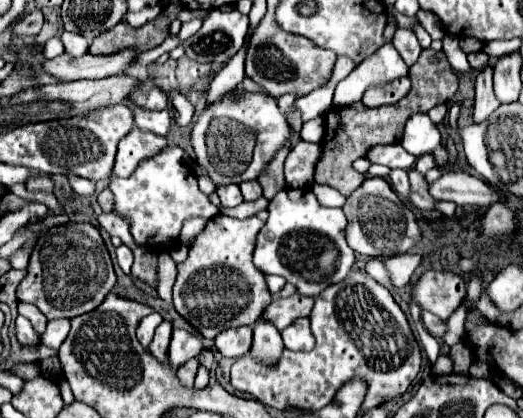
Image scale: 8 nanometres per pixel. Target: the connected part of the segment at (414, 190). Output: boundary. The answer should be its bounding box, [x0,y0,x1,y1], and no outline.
[409,170,437,210]

